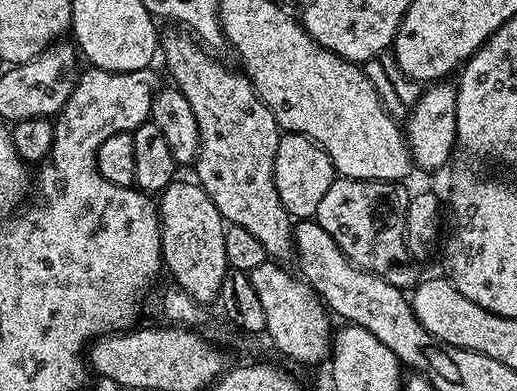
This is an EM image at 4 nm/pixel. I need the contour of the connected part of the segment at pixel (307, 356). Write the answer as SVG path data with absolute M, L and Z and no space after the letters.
M270 258L261 262L261 266L253 269L249 275L253 290L257 290L257 298L265 310L266 335L271 336L276 350L284 352L299 364L319 364L322 360L324 363L333 347L333 327L332 317L319 295L307 285L306 280L295 274L290 276L283 266Z

